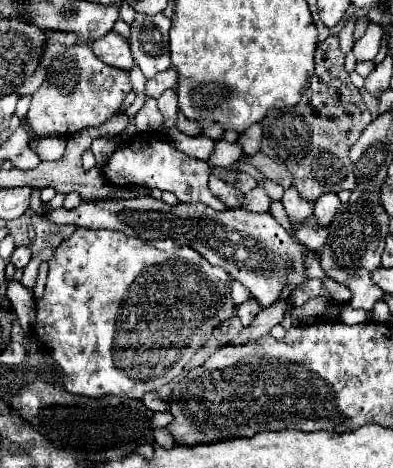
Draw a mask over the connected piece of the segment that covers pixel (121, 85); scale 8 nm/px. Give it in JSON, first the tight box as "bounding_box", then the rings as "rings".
{"bounding_box":[25,45,131,135],"rings":[[[75,45],[47,67],[47,79],[33,93],[25,119],[37,135],[73,135],[85,127],[101,125],[115,115],[129,91],[131,81],[127,71],[105,65],[95,57],[89,45]]]}

